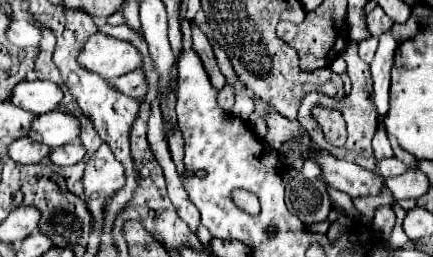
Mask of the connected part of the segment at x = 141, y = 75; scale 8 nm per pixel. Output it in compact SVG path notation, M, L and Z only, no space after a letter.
M141 68L139 70L133 70L133 72L125 74L125 76L119 76L113 84L123 94L133 96L133 98L139 98L139 100L147 94L147 80L145 80L145 72Z

